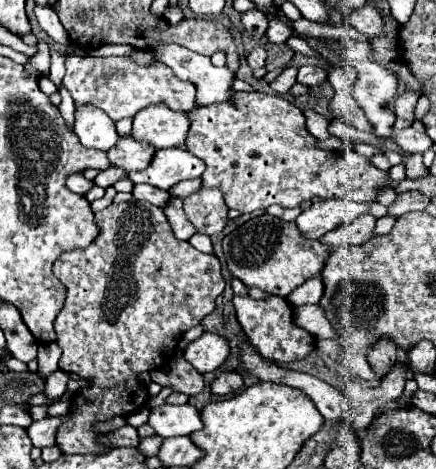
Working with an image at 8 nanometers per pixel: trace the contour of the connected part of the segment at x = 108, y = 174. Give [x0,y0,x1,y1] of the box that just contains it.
[95,168,123,188]

